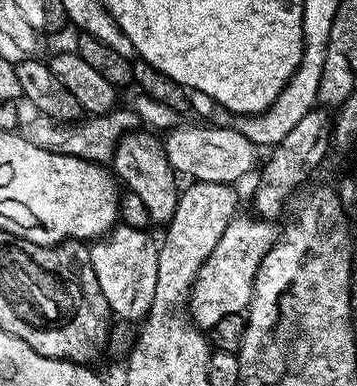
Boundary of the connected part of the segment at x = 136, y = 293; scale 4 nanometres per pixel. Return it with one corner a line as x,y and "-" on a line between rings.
119,225
90,248
93,273
97,273
97,285
101,285
101,293
105,293
112,316
142,320
150,312
153,293
157,289
159,243
151,240
149,235
141,228

